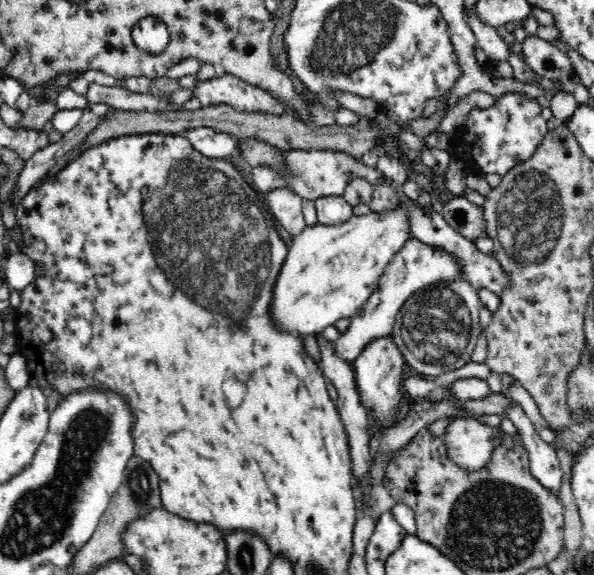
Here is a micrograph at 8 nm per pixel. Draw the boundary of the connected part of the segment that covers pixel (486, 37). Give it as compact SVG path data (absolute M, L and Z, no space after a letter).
M467 16L467 26L471 28L471 32L477 36L477 46L487 54L487 58L489 60L495 60L495 62L499 62L499 60L509 60L509 56L511 56L511 50L509 50L509 46L503 42L503 38L497 34L497 30L495 28L491 28L491 26L485 26L481 20L479 20L479 16Z

